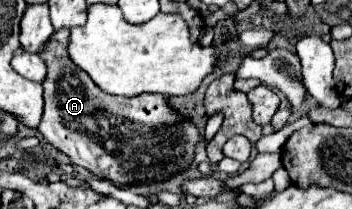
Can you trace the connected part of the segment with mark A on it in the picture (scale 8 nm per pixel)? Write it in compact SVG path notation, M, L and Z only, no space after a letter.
M57 30L49 38L49 42L41 48L39 56L47 64L47 76L43 80L45 88L45 110L43 118L39 124L39 132L45 136L47 142L51 142L57 150L67 154L73 164L83 166L91 170L99 178L113 180L115 184L133 184L133 182L153 182L153 180L163 180L187 164L193 162L193 148L201 140L199 130L187 122L185 118L179 118L169 104L167 96L163 94L143 94L143 96L113 96L103 92L99 86L93 84L93 80L77 68L69 56L67 56L67 30Z

